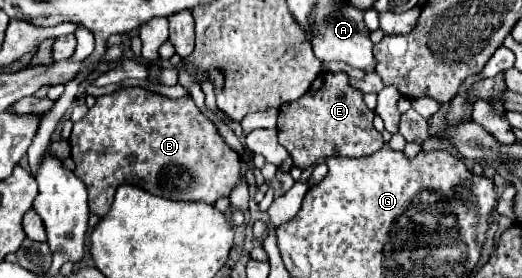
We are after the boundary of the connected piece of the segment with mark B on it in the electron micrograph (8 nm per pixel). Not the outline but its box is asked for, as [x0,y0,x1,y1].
[70,87,240,217]

